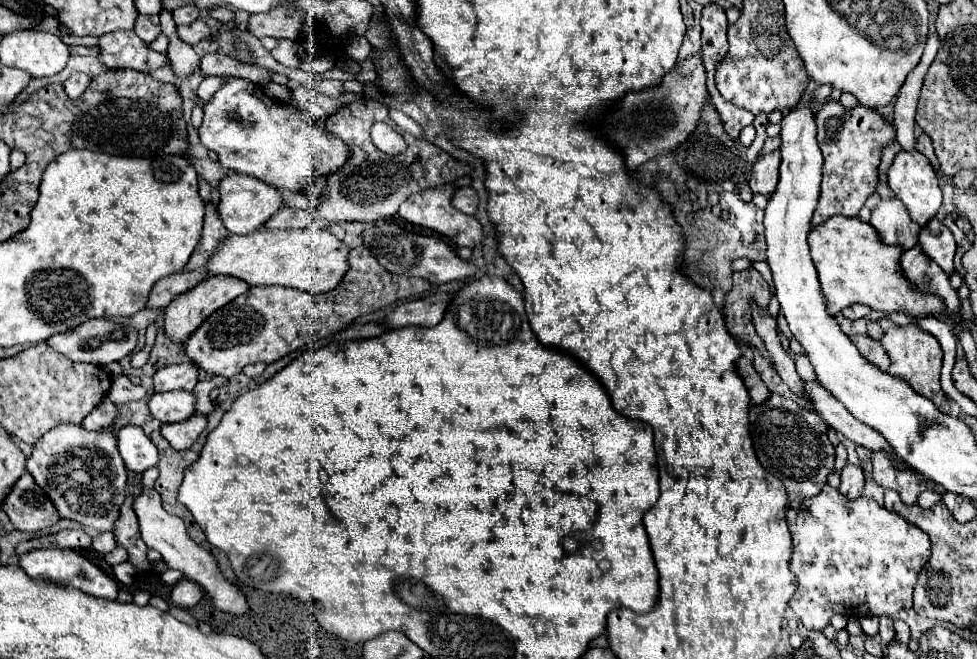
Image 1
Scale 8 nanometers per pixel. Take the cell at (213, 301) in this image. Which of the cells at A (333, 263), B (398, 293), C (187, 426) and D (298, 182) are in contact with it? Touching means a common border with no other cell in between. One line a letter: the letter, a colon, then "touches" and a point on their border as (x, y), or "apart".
A: touches (231, 277)
B: touches (213, 312)
C: apart
D: apart

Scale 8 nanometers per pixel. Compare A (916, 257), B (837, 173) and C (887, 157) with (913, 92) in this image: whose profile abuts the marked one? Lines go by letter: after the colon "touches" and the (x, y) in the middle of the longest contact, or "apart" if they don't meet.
A: apart
B: touches (895, 130)
C: touches (899, 144)

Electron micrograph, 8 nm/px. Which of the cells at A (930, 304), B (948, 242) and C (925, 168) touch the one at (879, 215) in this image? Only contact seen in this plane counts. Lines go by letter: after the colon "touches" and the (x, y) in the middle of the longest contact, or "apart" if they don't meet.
A: touches (882, 241)
B: touches (918, 235)
C: touches (908, 212)

